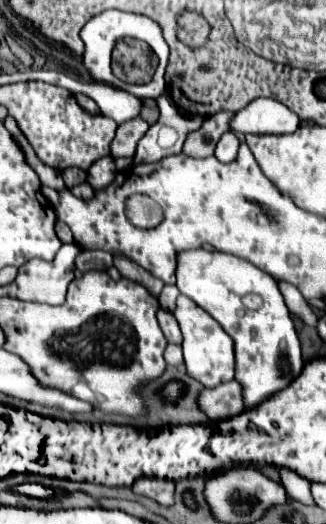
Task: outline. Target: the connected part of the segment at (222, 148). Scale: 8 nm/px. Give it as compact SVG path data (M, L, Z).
M228 131L228 133L224 133L224 135L220 137L220 141L216 143L214 157L216 157L218 161L222 161L222 163L232 163L232 161L236 159L236 155L238 155L238 147L240 147L238 137L236 137L232 131Z

